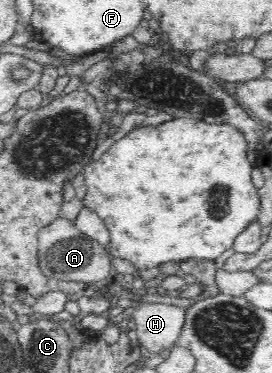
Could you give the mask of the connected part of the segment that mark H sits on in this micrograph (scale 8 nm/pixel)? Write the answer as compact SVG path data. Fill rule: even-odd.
M146 302L136 306L131 314L131 334L147 354L163 354L176 342L184 321L184 308L173 303Z

